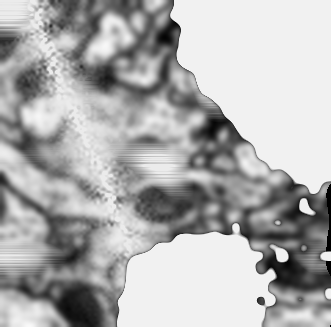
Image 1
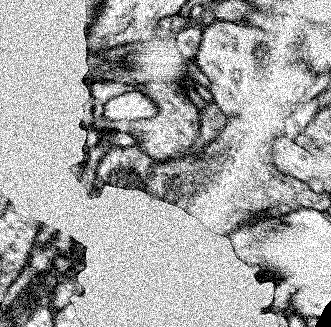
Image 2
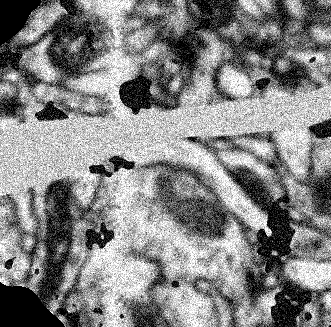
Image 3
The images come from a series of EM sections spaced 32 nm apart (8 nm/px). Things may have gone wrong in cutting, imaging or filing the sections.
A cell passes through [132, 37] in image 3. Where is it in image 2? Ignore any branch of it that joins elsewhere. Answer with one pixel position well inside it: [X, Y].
[186, 41]

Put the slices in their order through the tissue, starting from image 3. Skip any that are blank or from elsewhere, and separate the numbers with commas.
3, 1, 2

